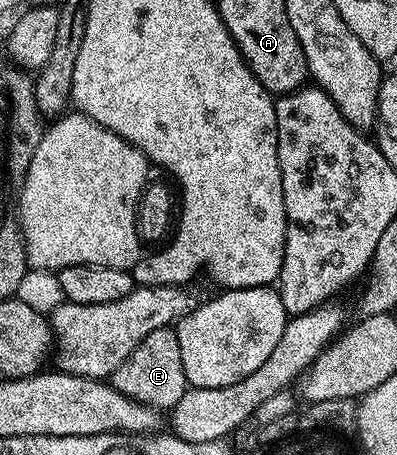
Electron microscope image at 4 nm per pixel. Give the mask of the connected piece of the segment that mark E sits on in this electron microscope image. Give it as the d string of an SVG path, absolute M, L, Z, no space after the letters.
M174 328L158 329L153 331L153 335L145 335L129 359L125 359L125 363L111 373L109 384L131 401L153 405L160 411L174 409L189 387L185 379L185 363L181 363L181 343L177 343Z

